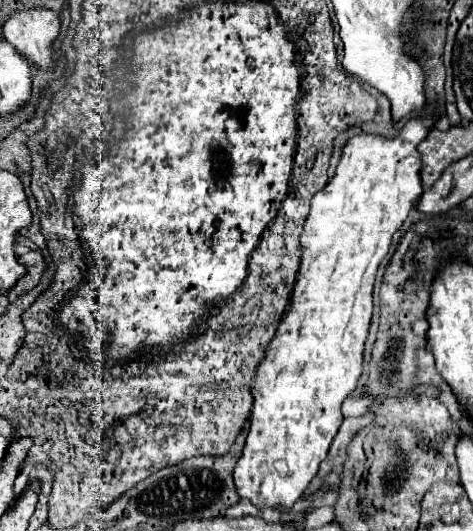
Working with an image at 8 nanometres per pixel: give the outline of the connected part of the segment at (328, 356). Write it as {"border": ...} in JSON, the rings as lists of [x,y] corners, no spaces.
{"border":[[[411,119],[397,137],[393,139],[385,139],[385,137],[377,137],[377,135],[359,135],[349,139],[349,143],[343,149],[343,157],[337,165],[337,173],[335,177],[321,189],[317,191],[317,195],[311,201],[311,211],[309,217],[305,221],[305,231],[301,235],[301,247],[303,247],[303,255],[301,255],[301,265],[297,271],[297,281],[295,281],[295,289],[293,289],[293,297],[291,297],[291,307],[287,311],[287,315],[281,319],[277,333],[273,337],[273,341],[269,343],[269,349],[265,353],[265,357],[261,359],[259,367],[257,367],[257,377],[253,381],[253,411],[251,411],[251,427],[247,433],[247,441],[245,441],[245,449],[241,459],[235,465],[235,487],[237,493],[245,499],[249,499],[251,503],[257,503],[259,507],[271,507],[275,509],[277,505],[285,505],[291,507],[307,489],[309,481],[317,475],[319,471],[319,463],[327,457],[327,451],[331,447],[331,441],[335,439],[341,423],[343,423],[343,413],[341,413],[341,405],[343,401],[357,389],[359,377],[363,373],[363,349],[365,349],[365,341],[369,337],[369,327],[371,327],[371,317],[373,317],[373,285],[375,285],[375,277],[377,277],[377,269],[379,263],[383,261],[383,257],[389,253],[391,249],[391,239],[393,233],[405,223],[409,211],[413,209],[415,199],[421,197],[423,189],[421,189],[421,181],[419,181],[419,167],[421,167],[421,155],[417,153],[417,145],[427,137],[429,129],[433,127],[433,119]]]}

